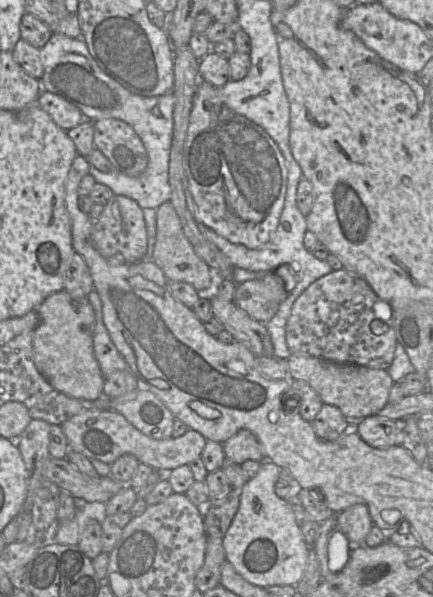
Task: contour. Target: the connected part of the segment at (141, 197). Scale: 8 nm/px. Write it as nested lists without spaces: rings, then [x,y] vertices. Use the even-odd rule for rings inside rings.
[[[53,34],[40,52],[44,67],[44,74],[39,80],[42,91],[68,100],[80,109],[84,119],[91,122],[103,119],[117,119],[126,122],[140,137],[146,149],[148,164],[145,171],[139,176],[131,177],[117,171],[98,172],[92,165],[89,168],[89,175],[94,178],[96,183],[108,186],[114,195],[135,200],[142,209],[157,209],[160,205],[169,202],[171,197],[169,161],[173,140],[173,93],[154,97],[142,97],[131,93],[98,66],[82,38]]]

